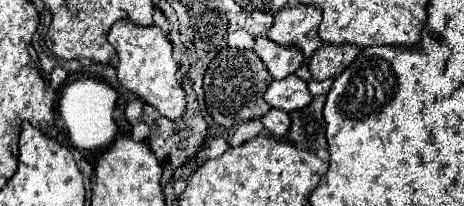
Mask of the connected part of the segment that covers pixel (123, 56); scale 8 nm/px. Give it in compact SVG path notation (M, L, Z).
M117 20L109 32L109 44L119 56L117 78L123 88L135 92L143 102L155 106L165 118L177 120L185 110L185 92L177 78L179 64L173 58L173 44L157 26L139 26L129 20Z

